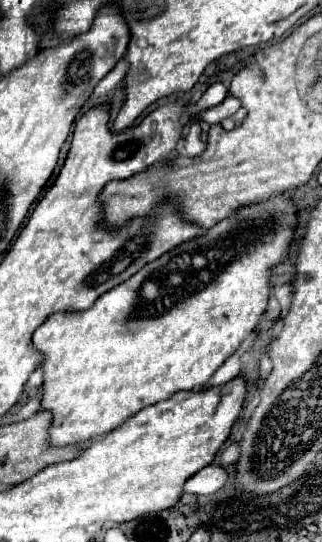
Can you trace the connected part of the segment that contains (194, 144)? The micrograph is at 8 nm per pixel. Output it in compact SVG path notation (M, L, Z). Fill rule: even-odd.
M193 122L185 136L185 150L189 156L199 156L205 148L207 148L207 142L201 140L201 128L197 122Z

